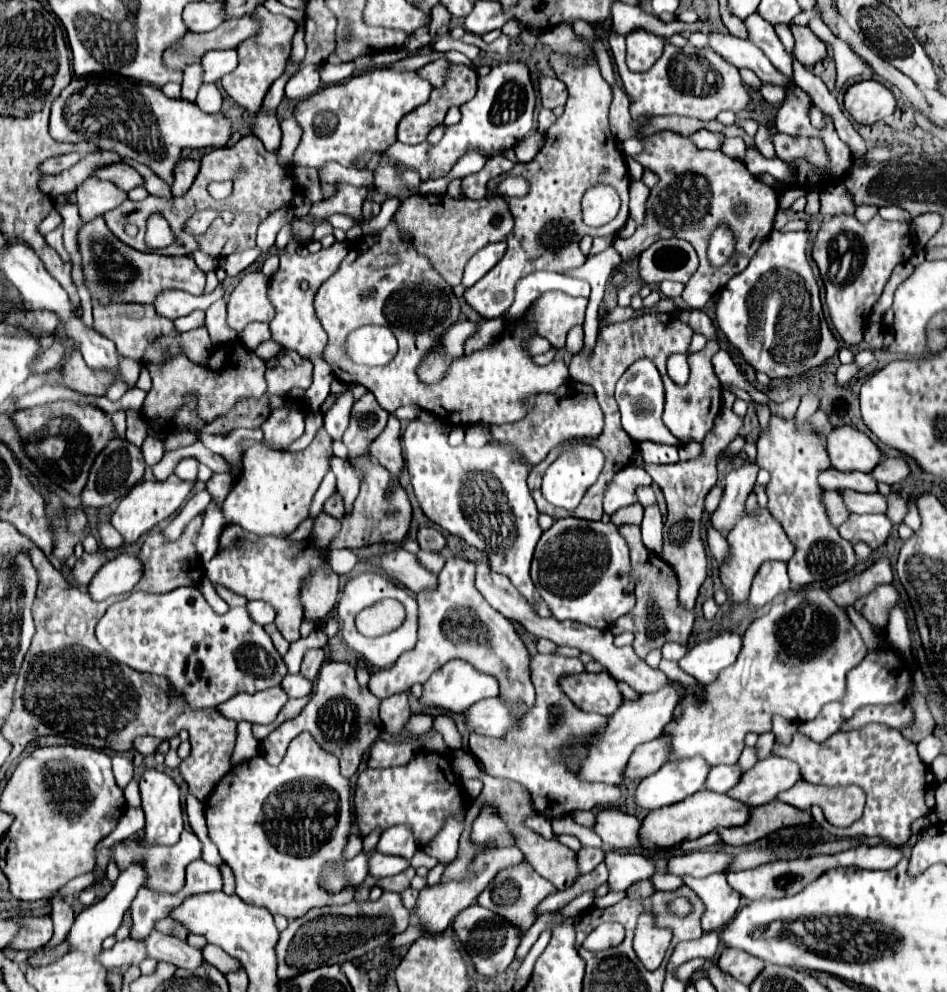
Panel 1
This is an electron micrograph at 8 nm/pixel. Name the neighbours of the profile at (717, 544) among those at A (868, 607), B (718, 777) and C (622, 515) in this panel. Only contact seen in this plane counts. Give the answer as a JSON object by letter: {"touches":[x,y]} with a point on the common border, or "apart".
{"A":"apart","B":"apart","C":"apart"}

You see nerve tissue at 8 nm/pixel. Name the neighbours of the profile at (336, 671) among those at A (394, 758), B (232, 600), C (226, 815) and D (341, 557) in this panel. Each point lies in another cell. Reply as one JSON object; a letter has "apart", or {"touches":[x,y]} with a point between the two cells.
{"A":{"touches":[371,746]},"B":"apart","C":{"touches":[318,744]},"D":"apart"}

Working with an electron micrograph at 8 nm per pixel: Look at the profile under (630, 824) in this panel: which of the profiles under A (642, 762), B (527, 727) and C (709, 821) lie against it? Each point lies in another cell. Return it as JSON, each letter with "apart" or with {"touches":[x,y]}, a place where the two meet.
{"A":"apart","B":{"touches":[607,807]},"C":{"touches":[638,836]}}

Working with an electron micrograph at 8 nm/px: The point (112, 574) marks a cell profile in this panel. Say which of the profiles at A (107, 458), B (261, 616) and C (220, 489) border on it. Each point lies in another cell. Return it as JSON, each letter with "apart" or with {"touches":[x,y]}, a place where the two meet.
{"A":"apart","B":"apart","C":"apart"}

